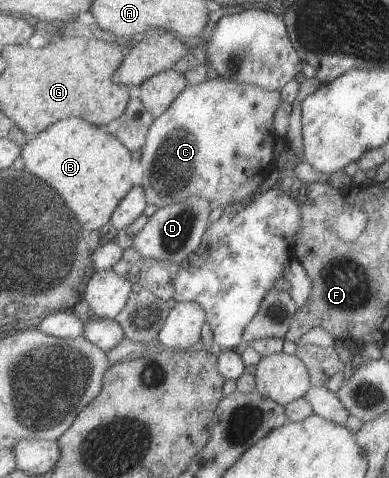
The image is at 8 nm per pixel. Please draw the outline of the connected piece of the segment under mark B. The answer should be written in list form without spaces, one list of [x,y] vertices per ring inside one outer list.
[[[72,117],[54,123],[52,127],[48,127],[48,131],[41,131],[36,137],[30,136],[28,143],[23,145],[21,157],[24,169],[52,183],[52,187],[60,191],[60,195],[82,222],[83,228],[88,231],[104,231],[110,225],[123,197],[135,186],[132,181],[132,169],[136,162],[132,160],[132,150],[128,149],[118,137],[108,133],[104,127],[90,125],[84,119]]]

